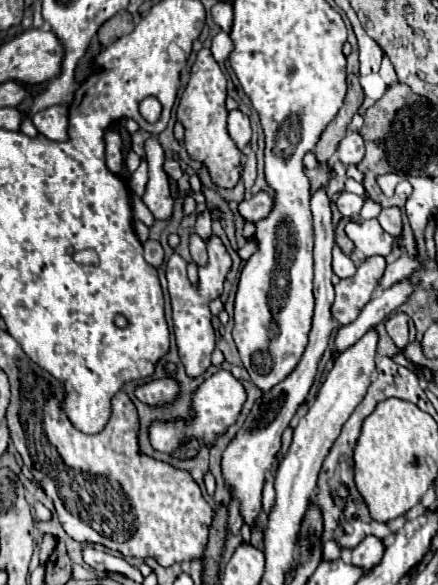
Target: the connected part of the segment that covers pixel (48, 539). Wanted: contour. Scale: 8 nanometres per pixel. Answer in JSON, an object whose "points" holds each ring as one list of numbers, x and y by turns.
{"points":[[44,534,42,540,40,540,40,564,42,564,42,566,46,564,46,560,48,560,48,556,52,554,54,546,56,546,56,538,50,536,50,534]]}

